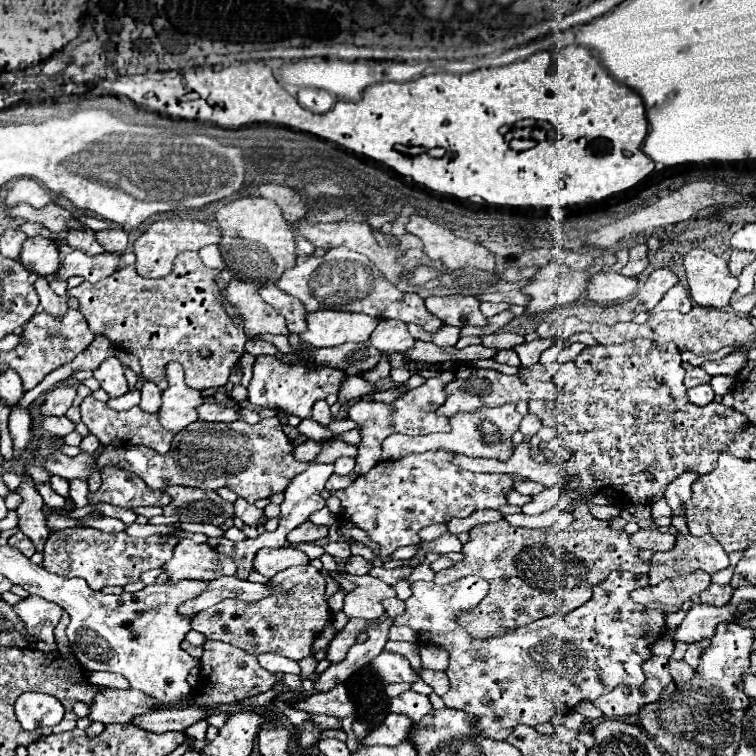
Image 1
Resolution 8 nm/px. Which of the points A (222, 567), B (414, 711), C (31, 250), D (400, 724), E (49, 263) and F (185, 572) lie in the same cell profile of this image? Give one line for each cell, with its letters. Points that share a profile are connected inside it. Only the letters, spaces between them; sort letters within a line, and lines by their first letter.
A F
B
C E
D

